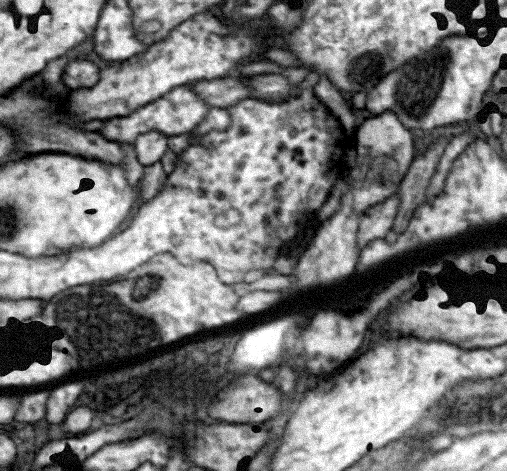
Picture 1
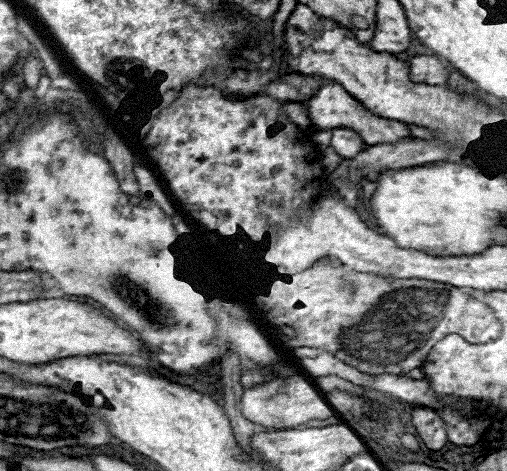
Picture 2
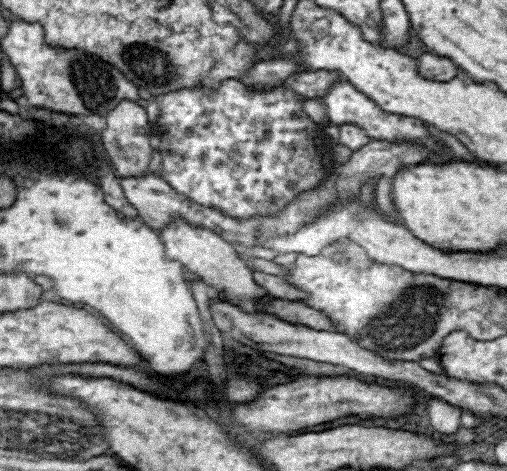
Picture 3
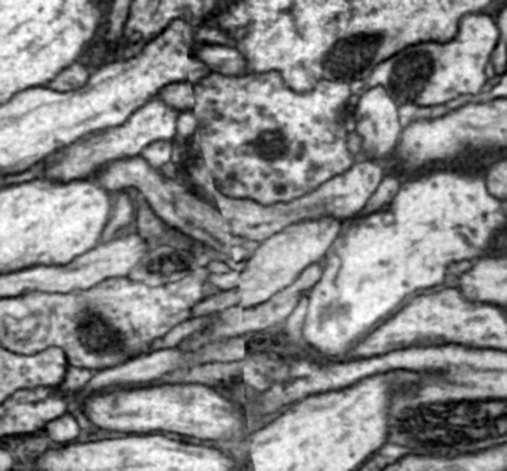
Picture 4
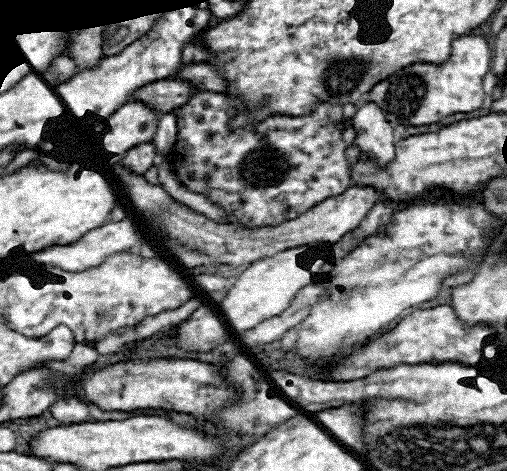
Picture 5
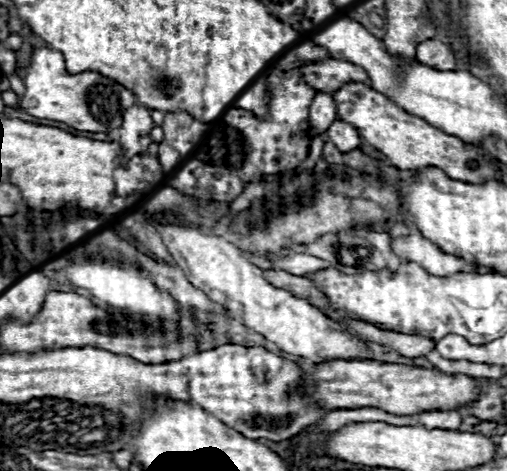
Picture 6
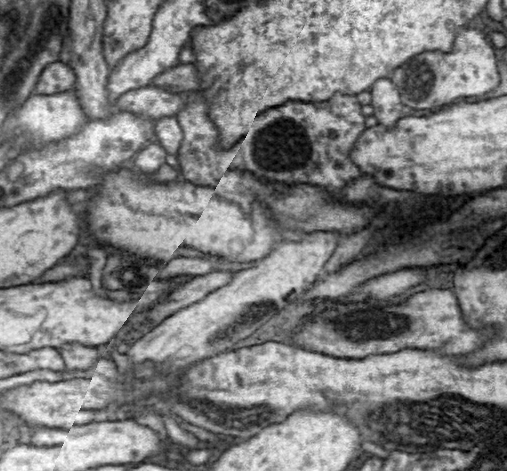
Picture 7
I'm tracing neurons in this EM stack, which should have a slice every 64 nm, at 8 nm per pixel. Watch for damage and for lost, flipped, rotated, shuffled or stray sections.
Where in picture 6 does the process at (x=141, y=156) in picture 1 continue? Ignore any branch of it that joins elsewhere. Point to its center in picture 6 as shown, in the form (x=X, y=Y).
(x=342, y=135)

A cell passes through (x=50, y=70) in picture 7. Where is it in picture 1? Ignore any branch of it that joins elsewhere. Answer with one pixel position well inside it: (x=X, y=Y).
(x=80, y=75)

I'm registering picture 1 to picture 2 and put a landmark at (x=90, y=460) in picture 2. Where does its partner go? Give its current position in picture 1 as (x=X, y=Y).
(x=425, y=454)

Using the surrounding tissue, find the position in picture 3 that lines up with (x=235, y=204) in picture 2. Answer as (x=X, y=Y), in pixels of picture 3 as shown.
(x=251, y=190)

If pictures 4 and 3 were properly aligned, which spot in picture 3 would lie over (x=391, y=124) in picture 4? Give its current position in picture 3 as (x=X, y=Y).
(x=113, y=136)

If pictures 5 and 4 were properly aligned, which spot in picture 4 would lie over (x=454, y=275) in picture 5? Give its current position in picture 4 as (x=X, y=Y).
(x=456, y=259)

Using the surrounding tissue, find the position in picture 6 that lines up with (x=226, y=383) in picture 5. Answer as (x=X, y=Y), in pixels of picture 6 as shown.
(x=284, y=384)

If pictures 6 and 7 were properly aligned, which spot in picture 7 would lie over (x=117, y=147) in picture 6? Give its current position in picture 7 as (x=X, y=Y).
(x=404, y=123)

